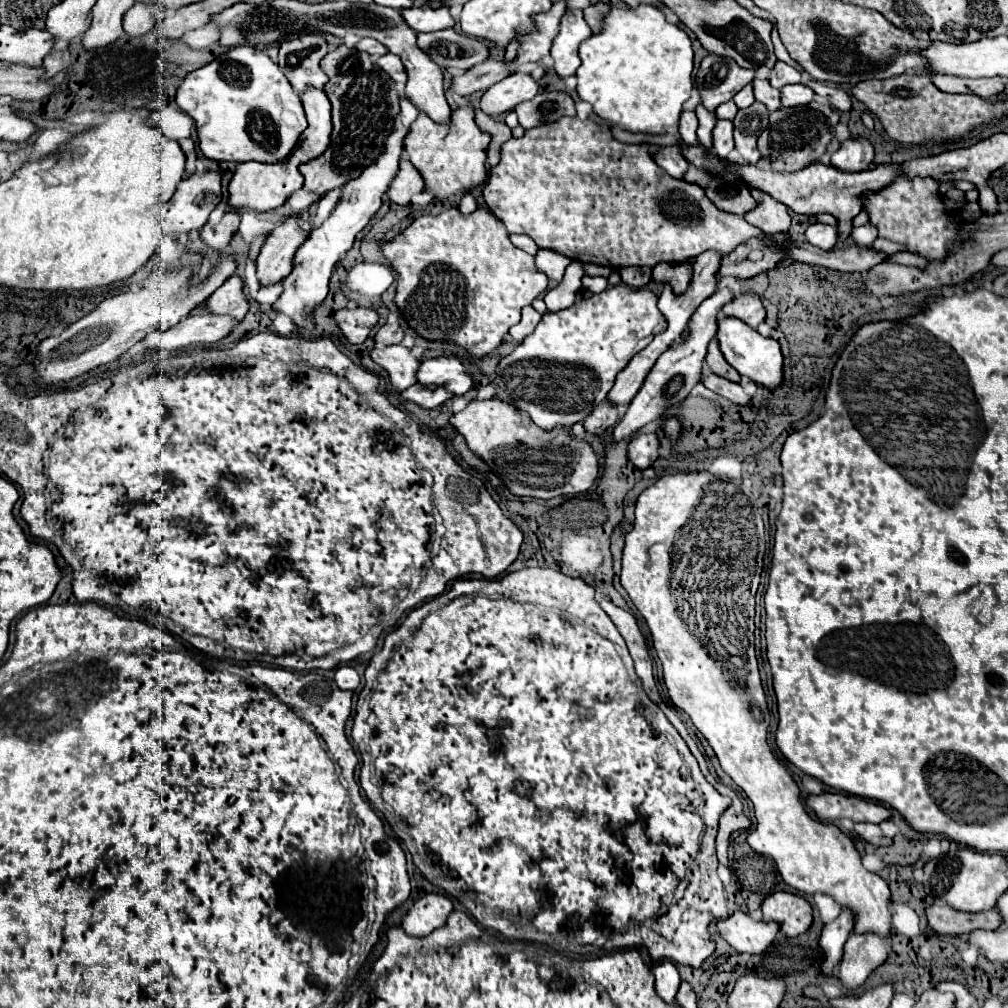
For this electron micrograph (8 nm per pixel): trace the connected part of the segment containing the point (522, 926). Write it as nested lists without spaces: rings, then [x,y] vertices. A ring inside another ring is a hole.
[[[525,567],[499,579],[459,579],[447,593],[441,593],[425,605],[413,609],[401,625],[403,639],[387,639],[385,649],[377,653],[369,665],[371,679],[357,701],[353,743],[363,755],[361,739],[363,731],[369,729],[365,733],[371,735],[369,749],[375,759],[373,769],[377,771],[377,785],[381,787],[381,805],[375,807],[389,821],[401,843],[409,849],[417,869],[433,885],[445,889],[453,899],[469,909],[481,927],[495,929],[505,937],[537,943],[553,941],[555,949],[563,953],[591,953],[591,947],[605,951],[645,947],[653,961],[669,959],[675,963],[701,967],[701,963],[715,951],[715,941],[709,935],[709,923],[713,919],[727,917],[727,899],[717,877],[715,835],[719,817],[731,805],[731,799],[719,795],[705,781],[697,759],[691,755],[675,727],[663,719],[665,715],[661,709],[645,695],[639,697],[639,689],[629,679],[627,669],[611,641],[617,641],[617,645],[623,649],[625,643],[609,617],[597,605],[595,589],[583,579],[573,579],[555,569],[541,567]]]

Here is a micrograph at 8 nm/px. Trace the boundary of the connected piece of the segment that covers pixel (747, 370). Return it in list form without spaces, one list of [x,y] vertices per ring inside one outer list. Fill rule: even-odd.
[[[723,317],[717,321],[717,341],[719,341],[719,349],[725,357],[725,361],[737,369],[741,375],[753,379],[755,383],[761,383],[769,389],[775,389],[781,385],[783,379],[783,355],[779,349],[779,343],[771,337],[763,337],[759,335],[755,329],[745,327],[745,323],[737,321],[737,319],[729,319]]]

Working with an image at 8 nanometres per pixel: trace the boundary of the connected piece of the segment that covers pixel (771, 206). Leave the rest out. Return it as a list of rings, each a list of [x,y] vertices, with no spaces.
[[[751,191],[753,199],[757,201],[757,207],[749,213],[745,213],[745,221],[761,227],[761,231],[767,231],[769,235],[783,233],[791,225],[791,217],[787,213],[787,207],[783,203],[777,203],[771,195],[765,195],[765,191]]]

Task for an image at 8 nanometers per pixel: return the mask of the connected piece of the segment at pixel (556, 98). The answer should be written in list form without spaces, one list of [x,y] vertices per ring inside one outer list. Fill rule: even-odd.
[[[543,91],[533,99],[517,105],[515,113],[519,115],[519,123],[523,129],[537,127],[541,123],[553,123],[561,115],[575,115],[575,101],[565,91]]]

